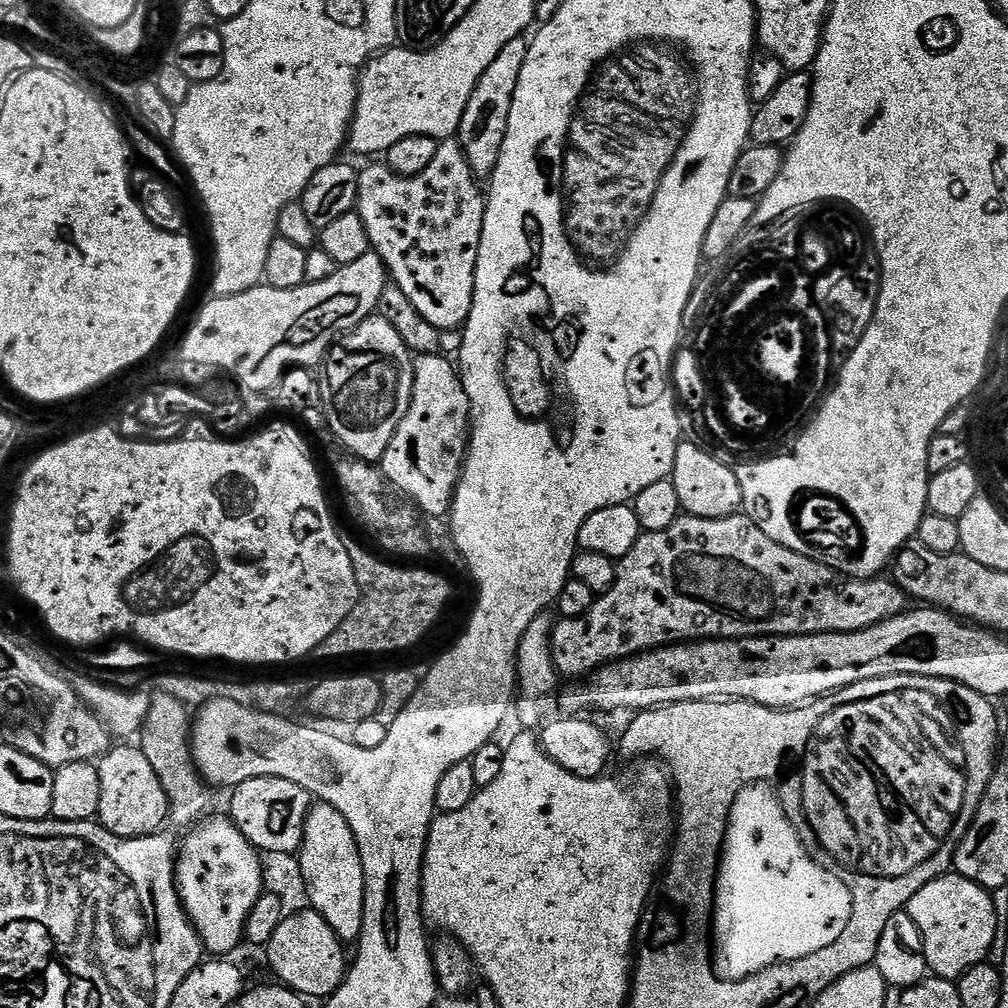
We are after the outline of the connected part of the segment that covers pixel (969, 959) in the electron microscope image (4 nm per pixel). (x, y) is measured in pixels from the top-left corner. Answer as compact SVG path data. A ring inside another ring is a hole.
M955 874L940 876L934 882L922 886L922 890L918 890L914 898L910 898L906 911L910 914L910 918L914 918L924 939L928 967L939 979L959 981L966 970L987 961L996 932L995 906L989 889L970 882L964 876Z

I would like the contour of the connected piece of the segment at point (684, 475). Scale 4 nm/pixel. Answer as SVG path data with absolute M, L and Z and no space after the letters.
M682 442L676 451L670 479L678 490L678 502L689 516L698 518L730 518L741 511L744 486L738 482L736 468L723 465L711 451L699 448L694 442Z

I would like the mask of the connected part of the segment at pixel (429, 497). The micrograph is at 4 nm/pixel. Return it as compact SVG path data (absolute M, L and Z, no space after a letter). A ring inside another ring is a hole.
M420 354L414 360L414 390L412 405L402 418L394 438L390 438L390 446L386 446L386 454L382 461L384 477L399 488L425 517L447 517L452 511L452 499L464 470L464 461L468 455L470 439L470 421L472 419L472 403L460 381L460 374L455 363L452 364L444 354Z

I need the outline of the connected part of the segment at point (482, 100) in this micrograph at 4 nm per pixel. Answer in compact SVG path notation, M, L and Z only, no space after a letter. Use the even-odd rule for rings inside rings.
M524 38L506 42L506 46L502 46L502 51L498 53L498 58L490 62L486 74L478 78L478 86L474 86L470 102L466 102L466 114L462 114L458 139L466 154L466 162L470 162L470 170L481 182L492 177L498 166L498 158L504 154L510 106L514 106L514 90L518 90L518 78L522 74L522 65L526 62L528 45L529 41Z

